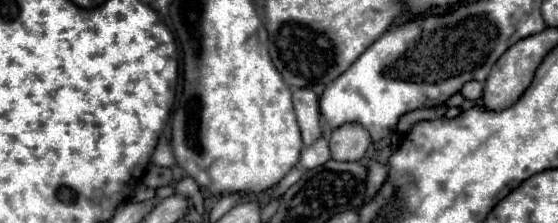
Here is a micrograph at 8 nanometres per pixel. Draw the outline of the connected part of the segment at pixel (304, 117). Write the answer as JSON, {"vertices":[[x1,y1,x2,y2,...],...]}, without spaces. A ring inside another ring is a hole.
{"vertices":[[308,87,296,89,292,93,292,103,294,103,296,119,302,131,302,141,306,145,312,145,312,141,316,141,316,123,320,123,318,95]]}

